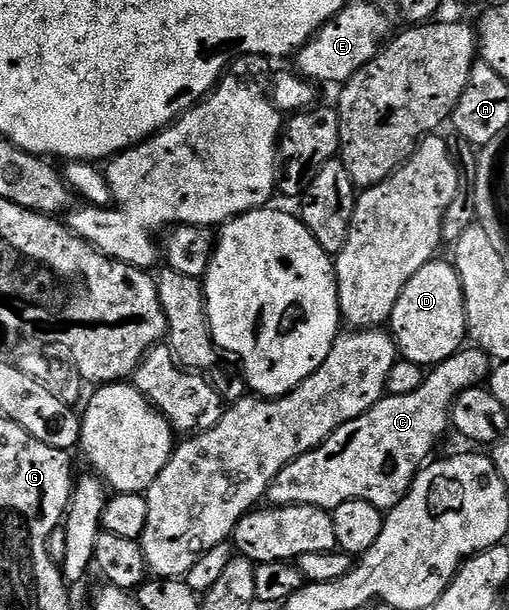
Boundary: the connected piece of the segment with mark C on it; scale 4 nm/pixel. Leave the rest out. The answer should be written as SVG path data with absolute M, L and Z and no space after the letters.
M463 347L461 352L452 354L452 358L433 365L427 371L426 380L420 390L412 390L412 394L383 396L380 402L376 402L376 406L372 406L372 410L340 426L340 430L333 432L319 448L313 448L299 460L293 460L288 466L284 466L270 483L265 499L280 508L286 508L289 504L307 504L313 508L333 510L349 500L372 502L372 506L383 510L395 508L405 498L406 491L410 489L427 461L435 455L434 447L441 442L446 428L448 432L451 427L450 407L454 405L454 399L464 390L479 387L487 379L491 368L491 357L481 348Z

